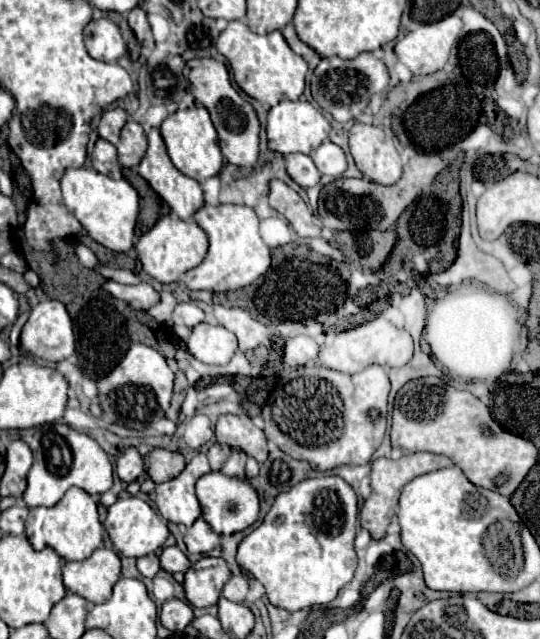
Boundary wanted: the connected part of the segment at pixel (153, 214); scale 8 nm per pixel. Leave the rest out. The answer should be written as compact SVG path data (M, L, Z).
M123 169L123 177L137 189L139 193L139 223L145 227L153 227L159 219L159 195L151 189L151 185L133 169Z

